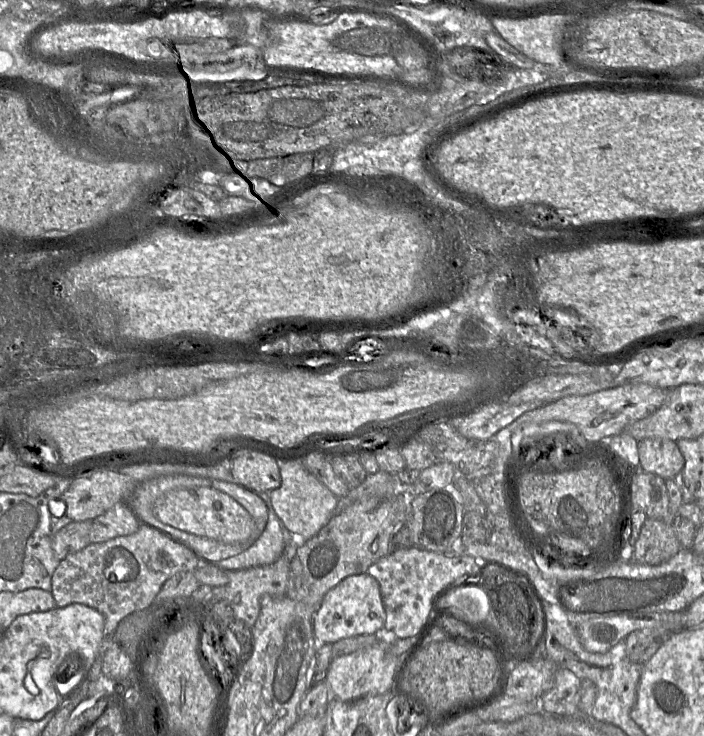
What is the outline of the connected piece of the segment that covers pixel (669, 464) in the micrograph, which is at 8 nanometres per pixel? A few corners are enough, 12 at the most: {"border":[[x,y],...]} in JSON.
{"border":[[667,438],[638,441],[641,469],[665,480],[685,464]]}

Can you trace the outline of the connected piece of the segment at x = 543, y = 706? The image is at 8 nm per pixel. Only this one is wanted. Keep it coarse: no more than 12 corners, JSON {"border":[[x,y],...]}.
{"border":[[559,667],[540,711],[579,715],[581,679]]}

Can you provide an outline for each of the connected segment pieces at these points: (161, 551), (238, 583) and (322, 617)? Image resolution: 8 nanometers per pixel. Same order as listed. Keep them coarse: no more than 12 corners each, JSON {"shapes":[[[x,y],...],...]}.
{"shapes":[[[148,524],[91,543],[52,576],[111,638],[200,557]],[[306,540],[272,564],[226,571],[226,599],[253,627],[260,599],[286,595],[290,562]],[[367,572],[331,588],[312,617],[318,646],[381,635],[386,613]]]}

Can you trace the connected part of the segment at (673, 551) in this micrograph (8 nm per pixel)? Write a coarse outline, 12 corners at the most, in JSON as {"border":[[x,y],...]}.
{"border":[[647,518],[635,560],[659,565],[682,548],[670,523]]}

